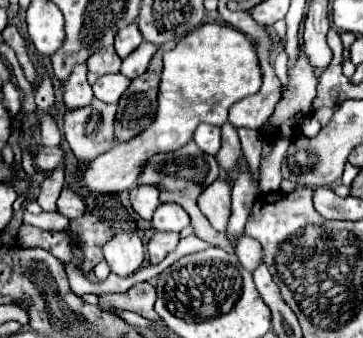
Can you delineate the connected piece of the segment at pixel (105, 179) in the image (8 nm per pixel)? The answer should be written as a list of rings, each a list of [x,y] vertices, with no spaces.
[[[215,22],[194,29],[182,37],[172,51],[164,53],[154,121],[140,135],[122,145],[114,145],[110,151],[90,161],[84,173],[84,185],[92,193],[120,193],[132,189],[152,155],[184,147],[200,123],[222,125],[228,119],[228,109],[236,101],[260,89],[260,79],[256,53],[244,33]]]

